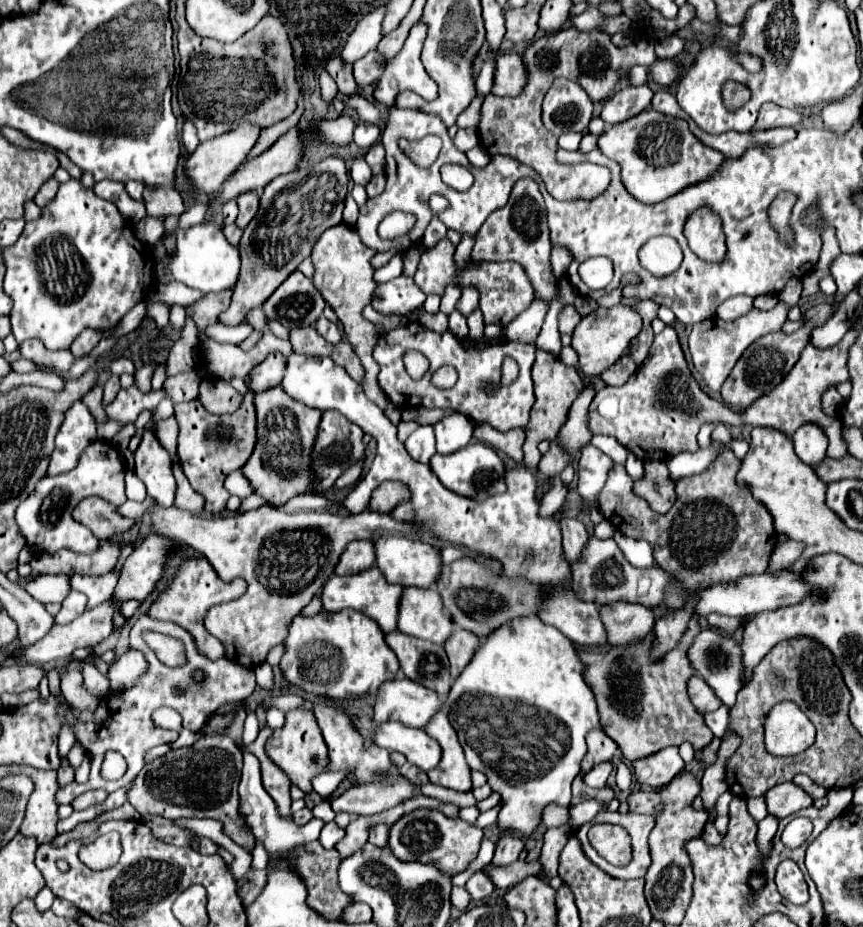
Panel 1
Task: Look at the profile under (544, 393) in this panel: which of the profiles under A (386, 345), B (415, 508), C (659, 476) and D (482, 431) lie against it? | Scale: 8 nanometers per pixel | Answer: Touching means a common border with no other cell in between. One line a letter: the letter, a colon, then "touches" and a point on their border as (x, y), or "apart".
A: touches (532, 387)
B: touches (526, 467)
C: apart
D: touches (523, 445)

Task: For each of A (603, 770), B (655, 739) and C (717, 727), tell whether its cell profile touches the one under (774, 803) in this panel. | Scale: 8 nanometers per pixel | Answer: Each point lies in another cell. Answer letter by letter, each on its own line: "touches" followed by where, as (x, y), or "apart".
A: apart
B: apart
C: apart

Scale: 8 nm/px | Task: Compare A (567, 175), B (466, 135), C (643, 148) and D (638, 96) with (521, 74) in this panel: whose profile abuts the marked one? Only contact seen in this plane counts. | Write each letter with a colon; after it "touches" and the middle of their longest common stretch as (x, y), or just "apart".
A: touches (525, 85)
B: apart
C: apart
D: apart

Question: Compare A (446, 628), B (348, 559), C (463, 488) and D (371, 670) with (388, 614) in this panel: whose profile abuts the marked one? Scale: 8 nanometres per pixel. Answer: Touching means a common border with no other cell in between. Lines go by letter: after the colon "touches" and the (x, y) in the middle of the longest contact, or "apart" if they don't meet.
A: touches (398, 608)
B: touches (355, 573)
C: apart
D: touches (359, 612)

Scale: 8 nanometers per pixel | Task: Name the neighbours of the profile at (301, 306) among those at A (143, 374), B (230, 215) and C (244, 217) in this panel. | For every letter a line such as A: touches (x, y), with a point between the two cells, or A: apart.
A: apart
B: apart
C: apart

